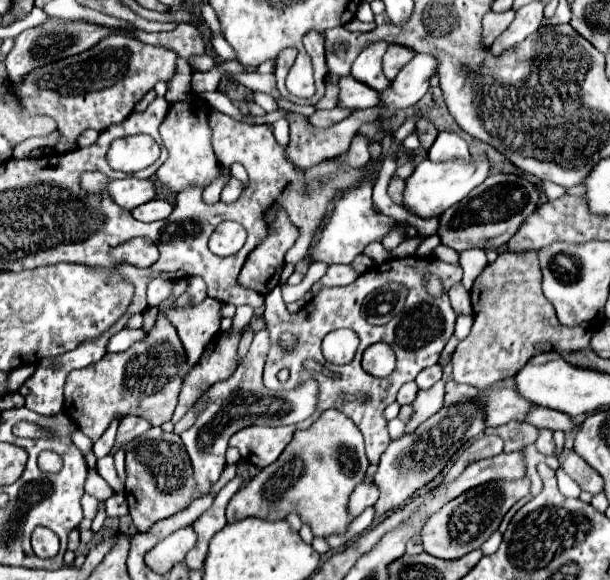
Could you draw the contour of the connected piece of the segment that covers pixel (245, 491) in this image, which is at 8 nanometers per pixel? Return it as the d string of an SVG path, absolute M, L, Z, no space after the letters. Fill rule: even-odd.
M325 410L311 428L295 432L277 462L263 468L235 492L227 504L227 522L249 516L283 520L289 512L295 512L311 526L315 536L343 536L355 518L349 514L349 496L365 478L367 468L369 460L365 456L361 430L343 412Z

